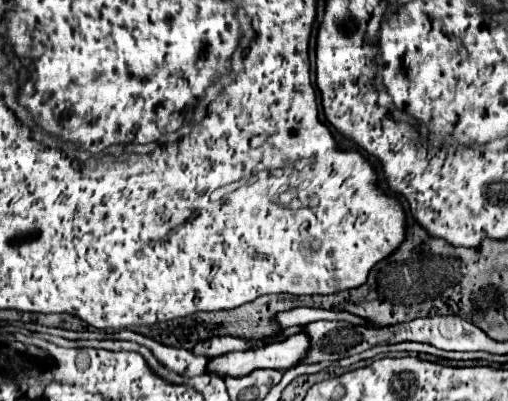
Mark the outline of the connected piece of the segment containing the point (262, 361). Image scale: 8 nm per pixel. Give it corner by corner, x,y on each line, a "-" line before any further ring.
299,332
281,342
271,342
259,348
217,356
209,362
209,370
213,370
219,376
245,376
259,368
285,370
295,366
295,360
301,360
301,356
305,356
307,350
309,338
303,332

